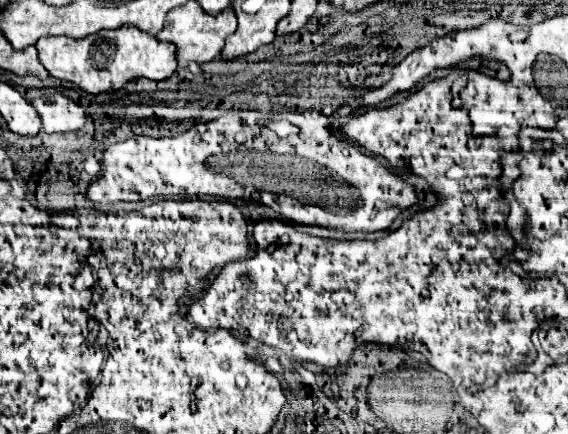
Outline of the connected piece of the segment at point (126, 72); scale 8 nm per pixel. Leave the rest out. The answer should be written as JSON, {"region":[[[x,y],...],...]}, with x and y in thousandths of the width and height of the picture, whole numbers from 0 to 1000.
{"region":[[[213,60],[202,69],[178,69],[143,92],[129,88],[72,88],[62,101],[69,120],[72,147],[83,166],[104,184],[121,184],[143,207],[153,212],[185,212],[185,207],[213,207],[224,184],[234,180],[262,180],[262,184],[290,184],[312,157],[312,111],[308,101],[283,97],[259,74],[248,74],[234,60]]]}

